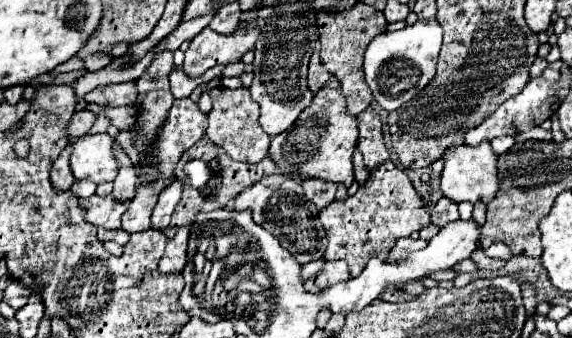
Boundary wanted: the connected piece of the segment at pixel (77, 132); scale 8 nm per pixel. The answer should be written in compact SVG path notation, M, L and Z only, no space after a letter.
M77 111L75 117L71 119L71 125L69 125L69 137L83 137L87 135L87 131L93 127L95 123L95 113L91 111Z

